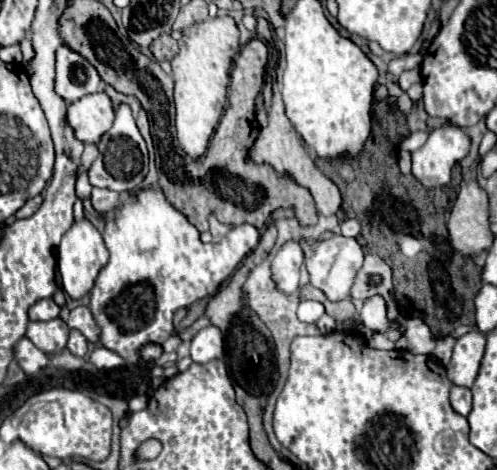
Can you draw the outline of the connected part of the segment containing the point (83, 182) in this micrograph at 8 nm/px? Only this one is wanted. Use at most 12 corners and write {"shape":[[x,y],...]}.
{"shape":[[87,174],[77,180],[77,198],[87,200],[91,196],[91,184]]}

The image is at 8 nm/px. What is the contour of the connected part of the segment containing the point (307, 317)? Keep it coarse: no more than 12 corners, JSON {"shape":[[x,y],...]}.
{"shape":[[303,300],[297,310],[299,320],[315,324],[323,314],[321,302]]}

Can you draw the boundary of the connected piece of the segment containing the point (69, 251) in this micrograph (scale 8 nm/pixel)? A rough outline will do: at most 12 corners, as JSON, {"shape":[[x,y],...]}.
{"shape":[[75,222],[59,244],[67,296],[89,294],[109,250],[97,228]]}

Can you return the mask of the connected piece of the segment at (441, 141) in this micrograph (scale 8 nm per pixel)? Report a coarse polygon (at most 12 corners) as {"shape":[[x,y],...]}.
{"shape":[[457,126],[429,132],[411,154],[425,188],[451,182],[453,166],[471,150]]}

